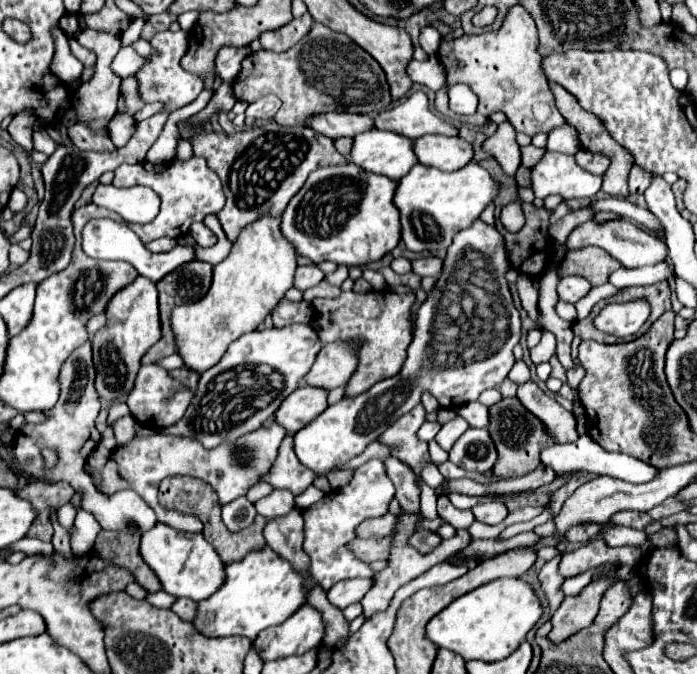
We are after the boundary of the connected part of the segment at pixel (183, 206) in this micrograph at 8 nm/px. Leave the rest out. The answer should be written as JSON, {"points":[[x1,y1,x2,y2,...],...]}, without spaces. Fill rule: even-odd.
{"points":[[192,156,184,162,174,158,168,164,150,164,150,162,122,164,120,168,114,170,114,186,136,186,136,184,150,186,162,198,158,218,154,218,150,224,134,224,134,232,140,236,144,244,162,236,170,238,186,236,194,220,202,222,208,214,218,214,226,202,220,178,206,166,206,160,198,156]]}

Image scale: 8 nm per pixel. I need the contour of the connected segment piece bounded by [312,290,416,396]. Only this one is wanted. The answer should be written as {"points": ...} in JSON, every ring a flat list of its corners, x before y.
{"points":[[342,292,340,298,328,300,328,298,314,298,312,304,316,308,314,328,320,334,322,344,334,342,338,338,364,338,364,346,360,348,360,362,356,372,346,384,346,396,356,396,366,392,376,382,396,376,404,364,406,348,410,344,410,312,414,304,414,294,394,294,394,292]]}

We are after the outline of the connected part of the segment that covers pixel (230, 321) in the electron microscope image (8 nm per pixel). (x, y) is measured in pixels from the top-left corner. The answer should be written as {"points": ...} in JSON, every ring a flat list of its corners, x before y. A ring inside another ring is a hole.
{"points":[[264,216,248,224,236,238,230,254,214,266,214,280,208,294,188,306,172,312,172,330,176,334,178,354,190,370,206,372,220,362,228,346,242,334,256,330,270,310,294,286,296,250,280,232,280,216]]}

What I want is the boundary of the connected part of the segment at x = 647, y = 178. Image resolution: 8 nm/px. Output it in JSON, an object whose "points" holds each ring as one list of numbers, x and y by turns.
{"points":[[634,166,630,172,630,178,628,178,630,194,642,194,650,182,652,182,652,174,640,166]]}

